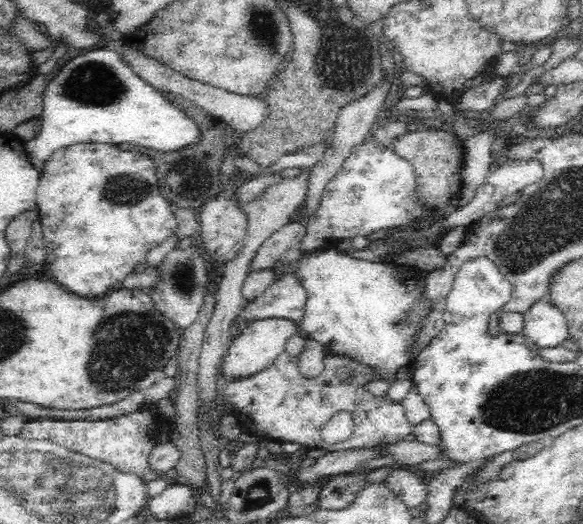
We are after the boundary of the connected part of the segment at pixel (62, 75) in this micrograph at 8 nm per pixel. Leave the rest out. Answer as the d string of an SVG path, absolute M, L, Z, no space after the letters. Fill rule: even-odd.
M104 48L76 56L45 86L43 112L39 119L41 131L32 140L25 141L25 148L33 167L40 172L54 150L73 144L134 144L166 154L196 147L204 136L198 122L188 118L179 106L174 105L158 89L138 77L118 54Z

